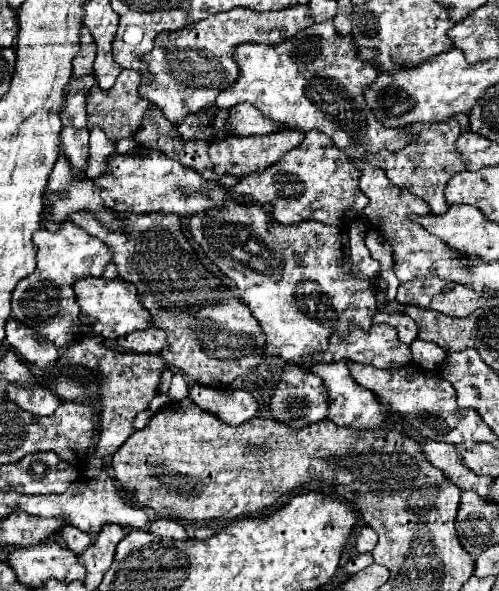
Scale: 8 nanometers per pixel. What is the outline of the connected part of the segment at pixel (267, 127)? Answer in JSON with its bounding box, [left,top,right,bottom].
[227,103,283,137]

